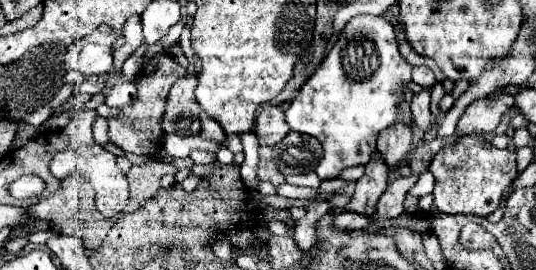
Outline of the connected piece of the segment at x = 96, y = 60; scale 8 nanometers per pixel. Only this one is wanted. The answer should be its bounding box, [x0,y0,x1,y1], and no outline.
[66,43,112,77]

